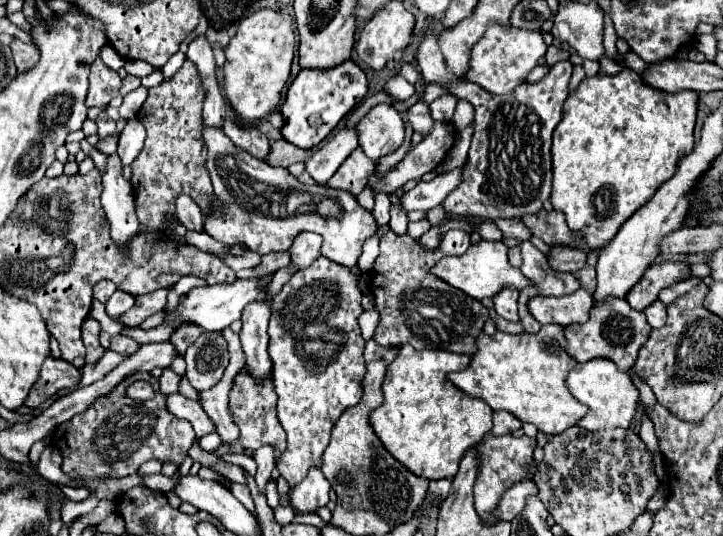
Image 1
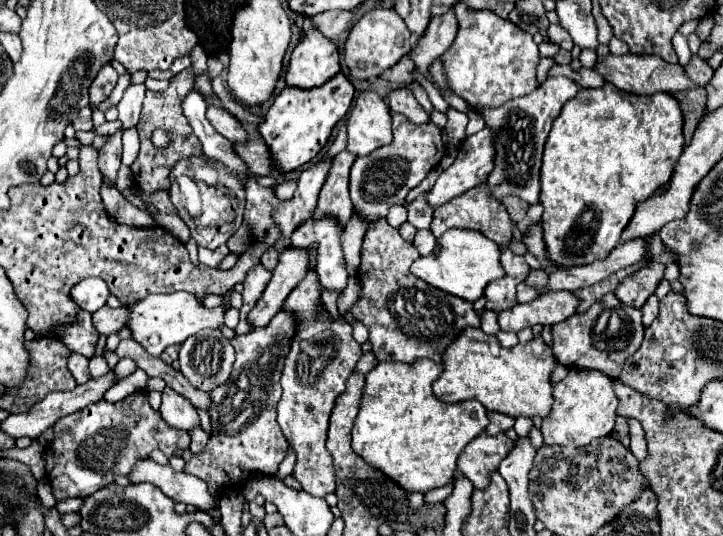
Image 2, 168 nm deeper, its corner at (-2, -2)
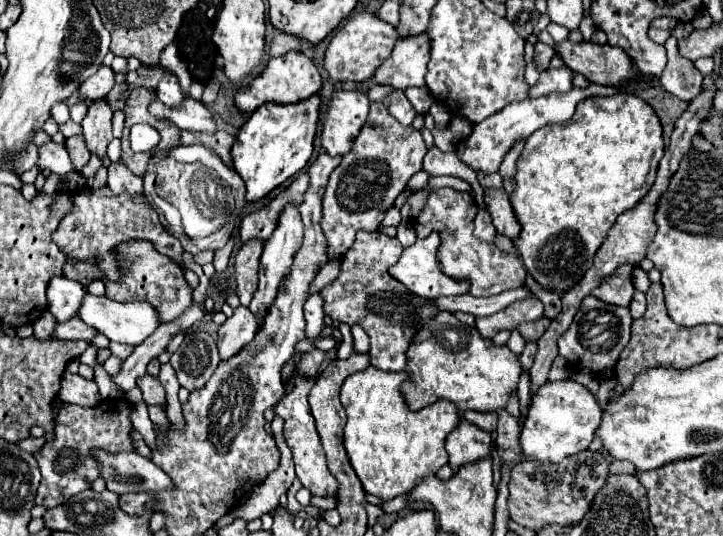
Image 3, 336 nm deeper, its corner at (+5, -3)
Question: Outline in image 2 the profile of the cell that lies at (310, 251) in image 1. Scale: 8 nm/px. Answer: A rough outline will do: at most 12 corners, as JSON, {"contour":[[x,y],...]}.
{"contour":[[286,248],[248,314],[264,328],[308,272],[308,252]]}

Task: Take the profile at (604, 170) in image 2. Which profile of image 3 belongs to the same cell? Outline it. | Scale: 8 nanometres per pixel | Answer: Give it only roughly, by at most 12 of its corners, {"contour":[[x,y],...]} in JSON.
{"contour":[[635,93],[579,101],[517,163],[515,241],[575,285],[665,153]]}

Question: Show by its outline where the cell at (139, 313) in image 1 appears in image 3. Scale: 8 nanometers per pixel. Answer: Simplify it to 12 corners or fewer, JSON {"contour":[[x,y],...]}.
{"contour":[[73,317],[57,323],[53,339],[91,341],[97,329]]}

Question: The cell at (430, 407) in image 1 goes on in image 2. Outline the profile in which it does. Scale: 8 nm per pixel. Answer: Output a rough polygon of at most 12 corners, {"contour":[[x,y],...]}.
{"contour":[[380,362],[352,450],[406,492],[454,478],[488,426],[432,394],[442,364]]}

